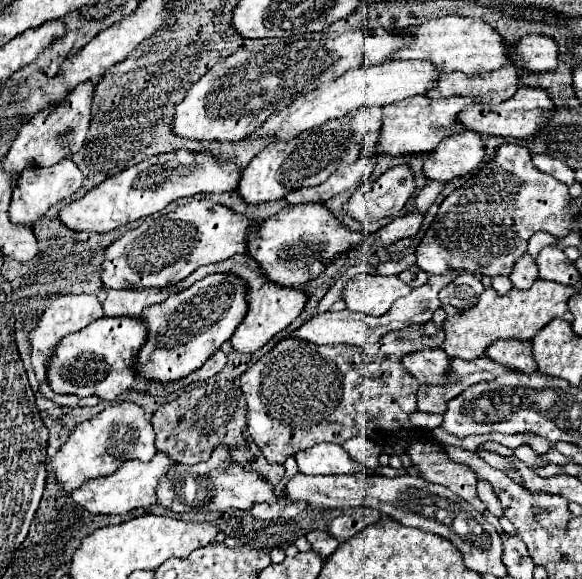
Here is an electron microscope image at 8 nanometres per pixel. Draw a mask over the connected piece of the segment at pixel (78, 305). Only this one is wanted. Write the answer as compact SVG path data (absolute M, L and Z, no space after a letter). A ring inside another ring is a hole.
M80 293L80 295L62 295L58 297L48 309L46 313L40 317L40 323L38 327L32 331L30 335L30 345L32 345L32 369L36 371L36 377L40 381L40 391L52 399L54 403L58 405L68 405L68 407L78 407L78 405L96 405L94 403L94 397L74 397L74 395L58 395L52 391L50 383L46 381L46 363L52 359L54 355L54 349L58 345L58 341L62 341L62 337L66 337L68 333L74 333L78 329L82 329L82 303L98 303L98 297L96 295L86 295L86 293Z

